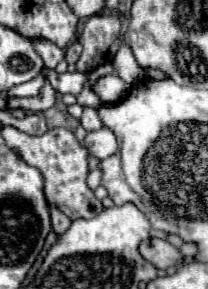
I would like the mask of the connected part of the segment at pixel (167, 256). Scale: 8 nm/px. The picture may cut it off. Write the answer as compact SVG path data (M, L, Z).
M144 239L138 247L140 255L148 259L156 269L168 269L170 265L180 265L182 255L176 247L162 239Z

